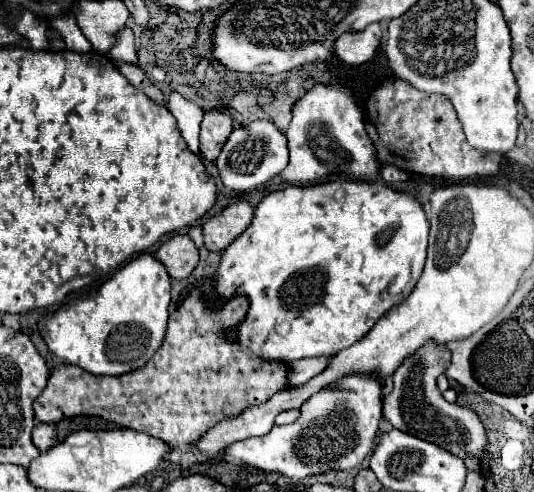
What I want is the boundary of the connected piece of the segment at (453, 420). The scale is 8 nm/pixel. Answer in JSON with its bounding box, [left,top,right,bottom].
[382,347,488,461]

